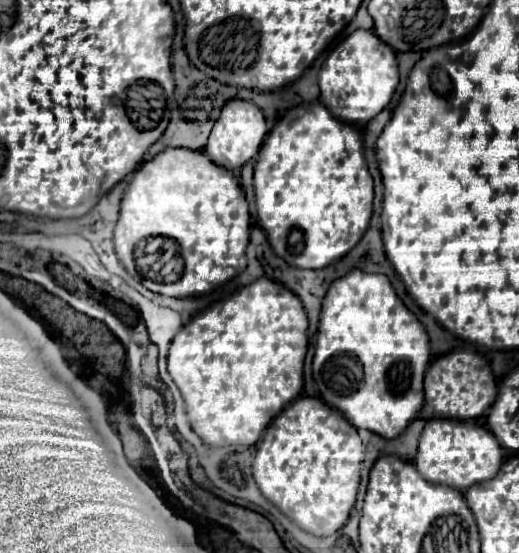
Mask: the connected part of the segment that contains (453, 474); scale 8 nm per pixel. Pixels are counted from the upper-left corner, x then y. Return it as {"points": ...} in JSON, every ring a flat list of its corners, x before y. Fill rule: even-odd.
{"points":[[430,419,420,435,420,447,416,455,416,469,430,483,454,487,458,491,468,489,474,483,492,479,502,465,502,447,496,437,478,425,450,423,442,419]]}

